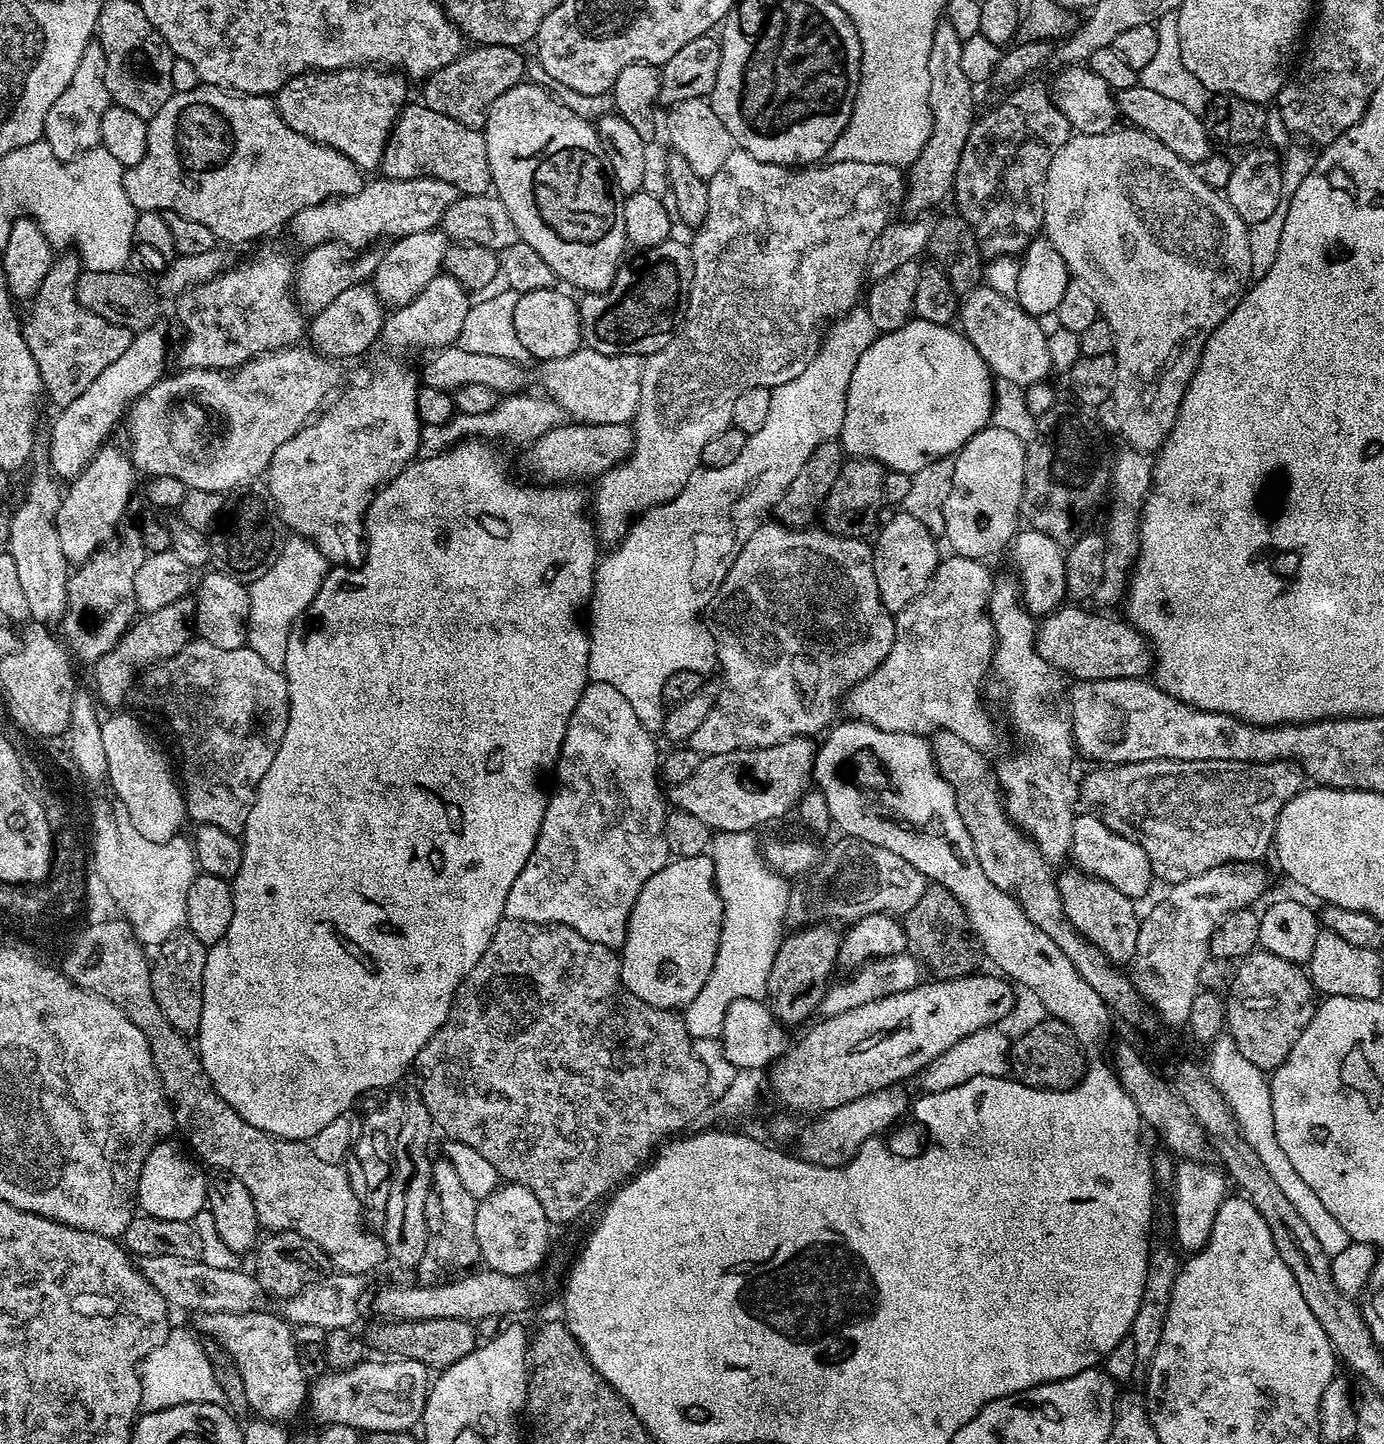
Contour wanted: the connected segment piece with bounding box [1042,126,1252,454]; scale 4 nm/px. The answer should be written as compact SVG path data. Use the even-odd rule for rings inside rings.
M1120 126L1106 134L1079 134L1069 135L1066 146L1054 154L1050 162L1050 170L1044 187L1044 227L1043 235L1054 242L1058 254L1062 254L1062 262L1066 262L1069 273L1075 279L1082 281L1094 294L1096 304L1100 308L1100 316L1114 329L1116 339L1116 381L1110 401L1110 408L1116 411L1116 424L1125 436L1127 445L1137 448L1145 454L1155 453L1162 447L1176 419L1180 416L1180 403L1186 394L1188 384L1192 380L1196 368L1200 364L1200 355L1204 352L1210 334L1218 325L1230 315L1244 297L1252 280L1252 267L1250 266L1250 238L1248 237L1249 225L1230 206L1227 195L1211 188L1204 181L1203 175L1187 160L1178 158L1170 146L1166 146L1157 136L1143 132L1141 128Z

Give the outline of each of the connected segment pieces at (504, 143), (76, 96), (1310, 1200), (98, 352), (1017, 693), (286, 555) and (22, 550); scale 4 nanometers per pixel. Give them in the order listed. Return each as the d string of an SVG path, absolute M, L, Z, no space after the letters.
M521 82L515 84L506 94L502 94L488 108L488 114L484 117L482 133L485 138L486 154L488 155L489 174L491 176L491 187L494 189L495 196L500 199L502 206L506 206L506 211L510 213L510 219L513 220L516 227L516 235L519 239L526 242L526 246L531 246L540 257L554 270L557 281L573 284L576 288L581 288L581 293L605 292L614 282L616 271L620 268L625 259L626 226L622 218L624 209L621 197L618 195L618 189L613 181L612 172L608 169L608 159L604 156L604 151L600 145L600 139L596 133L595 127L591 123L587 124L578 113L572 108L567 108L560 100L552 100L552 96L544 88L539 88L536 84Z
M98 42L90 43L82 50L82 59L70 77L70 86L62 90L61 96L50 106L50 114L44 119L43 139L59 160L74 160L76 157L97 147L100 143L102 114L110 106L106 90L106 50Z
M1221 1034L1212 1041L1208 1054L1208 1064L1206 1063L1207 1075L1212 1077L1212 1085L1220 1091L1226 1098L1230 1110L1239 1115L1240 1129L1244 1132L1246 1142L1254 1150L1260 1152L1262 1162L1266 1165L1266 1170L1274 1178L1274 1183L1286 1194L1286 1199L1298 1210L1298 1214L1306 1223L1310 1225L1310 1230L1314 1238L1318 1238L1318 1243L1322 1245L1322 1250L1330 1257L1342 1254L1346 1246L1350 1243L1346 1230L1334 1219L1334 1214L1322 1206L1322 1201L1318 1199L1318 1194L1306 1186L1306 1182L1299 1176L1298 1170L1286 1158L1282 1146L1278 1146L1278 1134L1274 1134L1274 1106L1270 1100L1270 1080L1265 1069L1254 1066L1254 1062L1249 1062L1238 1050L1234 1038L1227 1034Z
M75 254L64 256L61 260L60 257L53 259L50 274L46 274L42 286L32 297L30 301L32 309L29 310L28 317L25 315L22 320L26 346L38 366L43 391L46 396L48 392L49 398L56 403L56 406L74 402L74 398L78 398L78 394L82 394L82 390L86 390L86 386L90 386L90 382L94 382L94 378L98 378L98 374L102 374L102 370L106 370L110 362L115 362L123 354L126 346L130 346L134 335L133 332L122 326L114 326L114 322L106 322L106 318L86 310L86 306L78 302L76 279L80 276L81 271L80 258Z
M997 579L992 586L990 602L988 603L988 613L992 615L992 625L996 635L996 649L992 655L992 666L990 669L993 677L1000 679L1000 684L1004 687L1004 692L1008 695L1008 712L1012 715L1012 724L1020 732L1028 732L1032 740L1036 740L1028 749L1024 756L1012 756L1009 760L1004 760L996 768L996 776L1002 785L1002 795L1008 810L1008 818L1016 823L1016 827L1021 828L1027 836L1038 846L1038 850L1043 854L1049 865L1063 865L1069 859L1072 851L1072 827L1078 815L1075 806L1078 804L1078 780L1072 777L1072 752L1074 756L1074 741L1072 739L1072 721L1069 713L1064 712L1056 705L1056 699L1063 690L1063 684L1056 680L1057 669L1042 658L1036 649L1036 629L1038 627L1037 617L1033 616L1024 606L1022 599L1022 589L1015 579Z
M293 535L285 539L284 549L278 554L278 562L262 574L254 583L248 585L250 614L248 615L247 647L266 666L283 669L286 662L286 642L293 628L300 623L314 602L322 582L328 577L330 562L310 541L303 536Z
M51 474L40 476L28 488L24 496L24 502L20 509L12 512L10 530L6 537L6 550L14 558L14 566L18 570L18 578L22 585L22 591L26 594L26 602L30 602L30 617L36 622L49 622L48 620L59 621L64 615L70 589L68 589L68 568L70 561L66 554L62 554L62 545L58 543L58 530L56 529L56 515L62 495L62 488L57 477Z

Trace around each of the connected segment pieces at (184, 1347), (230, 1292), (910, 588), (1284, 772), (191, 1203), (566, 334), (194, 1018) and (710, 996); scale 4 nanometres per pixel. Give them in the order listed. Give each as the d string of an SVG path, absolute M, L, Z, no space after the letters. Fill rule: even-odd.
M173 1327L168 1337L146 1357L140 1366L142 1405L149 1412L183 1404L224 1404L222 1386L214 1378L205 1345L200 1345L184 1328Z
M166 1254L139 1257L138 1267L140 1273L150 1281L154 1290L158 1290L158 1294L162 1294L162 1298L168 1305L173 1309L189 1308L192 1314L201 1312L250 1312L259 1305L256 1303L262 1299L260 1284L255 1275L251 1271L240 1272L239 1267L215 1268L214 1266L206 1266L201 1259L170 1258Z
M903 510L897 516L885 519L879 525L874 536L872 553L874 554L874 578L878 578L878 594L882 598L882 606L893 614L900 612L914 598L918 598L930 586L936 568L942 559L942 552L936 549L937 537L930 534L918 518ZM885 523L885 524L884 524Z
M1158 758L1150 762L1134 762L1133 764L1113 764L1111 766L1093 767L1093 772L1085 780L1082 780L1082 800L1088 804L1096 804L1095 815L1100 817L1101 822L1110 826L1118 834L1130 838L1146 854L1152 863L1152 875L1157 881L1165 880L1165 885L1171 886L1182 882L1184 879L1194 878L1195 875L1202 874L1212 867L1229 865L1232 863L1255 863L1263 861L1263 857L1271 851L1275 841L1275 831L1277 818L1280 817L1286 802L1299 793L1304 786L1304 775L1300 771L1299 764L1289 761L1278 761L1272 763L1250 763L1250 762L1230 762L1229 760L1219 760L1218 762L1182 762L1181 760L1167 760Z
M170 1140L159 1142L147 1155L142 1174L138 1178L136 1191L138 1208L145 1216L192 1222L199 1212L205 1211L208 1202L208 1176L202 1174L201 1170L172 1142Z
M559 287L530 290L520 293L518 306L514 306L514 330L524 352L528 351L536 362L566 358L581 347L580 309Z
M181 930L155 951L151 963L151 989L162 1014L178 1031L194 1034L201 1024L202 1012L202 978L205 974L208 946L194 937L192 932Z
M718 832L712 837L710 855L716 889L722 902L722 922L714 970L710 970L710 978L706 978L702 990L698 990L698 995L694 997L694 1002L690 1002L682 1012L684 1025L693 1040L719 1040L722 1022L726 1022L726 1010L730 1010L730 1002L738 1002L738 998L764 1000L768 995L770 966L774 966L774 954L778 954L778 946L786 935L786 902L790 884L784 876L769 867L762 855L761 845L756 845L754 837L752 832Z

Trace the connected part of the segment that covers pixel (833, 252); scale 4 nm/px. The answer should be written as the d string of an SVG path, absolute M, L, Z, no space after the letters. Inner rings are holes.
M733 147L732 152L726 157L726 162L722 162L718 174L711 176L707 184L709 210L706 211L705 220L701 222L699 228L695 229L693 236L696 237L690 240L692 285L686 301L687 311L683 313L678 324L678 331L673 335L671 342L644 360L640 405L636 407L636 415L630 424L634 437L632 453L617 468L609 468L603 476L599 477L597 483L600 485L596 488L596 500L594 496L594 527L601 545L619 545L628 532L632 521L640 513L659 504L670 502L683 490L690 474L694 474L697 468L701 467L700 459L706 442L710 442L710 438L714 438L714 434L722 434L722 430L732 427L734 398L738 398L738 394L742 390L747 388L777 388L790 382L790 378L798 378L798 374L802 374L802 370L806 370L806 366L810 366L814 354L820 348L822 329L825 325L833 318L840 318L851 313L855 309L852 307L855 306L856 299L859 296L861 299L862 289L866 284L870 246L881 234L883 228L893 222L896 208L898 212L898 209L903 205L906 176L897 165L879 164L878 162L832 160L821 163L819 166L804 167L758 162L758 158L754 158L754 154L746 154L746 150Z

